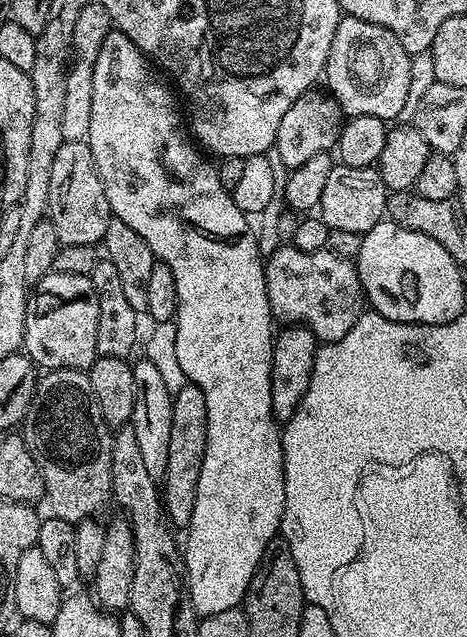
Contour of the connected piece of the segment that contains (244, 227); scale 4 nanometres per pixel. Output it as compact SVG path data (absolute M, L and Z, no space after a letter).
M114 28L110 30L107 40L103 42L99 56L91 65L93 68L91 132L87 141L91 148L91 156L95 156L95 168L103 180L103 188L107 192L107 204L111 208L114 219L127 224L127 228L132 228L134 232L139 232L139 236L143 236L143 240L147 240L147 248L151 248L154 259L171 268L171 276L175 276L175 292L177 293L175 352L179 355L179 365L183 367L186 379L192 385L199 387L207 400L207 448L203 456L203 472L199 472L195 512L191 512L191 520L187 527L189 539L183 542L183 570L187 575L189 598L198 615L227 612L227 608L238 608L244 603L247 588L255 576L255 568L259 564L267 544L271 544L271 540L278 537L281 517L285 511L285 457L281 447L281 430L277 419L273 417L271 408L271 356L273 355L273 339L275 337L275 319L271 312L271 304L267 300L265 262L260 254L258 235L253 226L249 227L250 219L232 200L227 200L227 192L217 175L217 166L214 163L209 163L210 159L195 145L194 139L187 129L183 110L181 118L181 110L177 107L176 100L173 99L174 91L172 89L169 91L163 83L157 82L158 71L151 65L150 59L146 58L145 53L122 30Z

